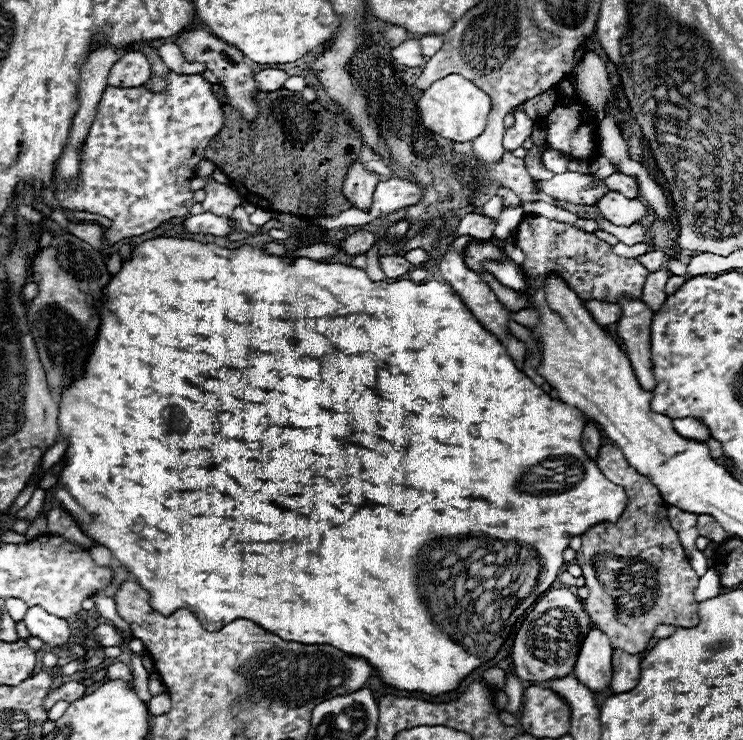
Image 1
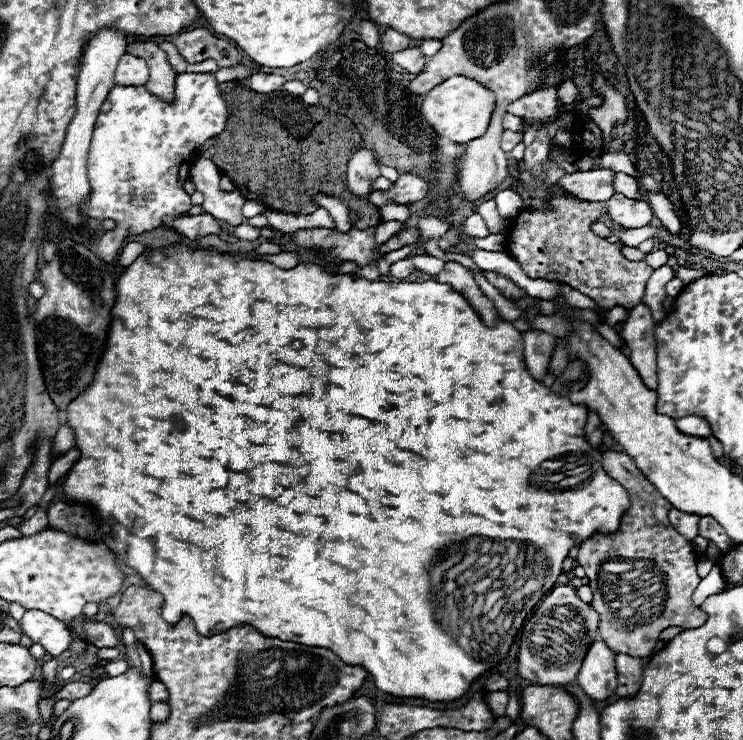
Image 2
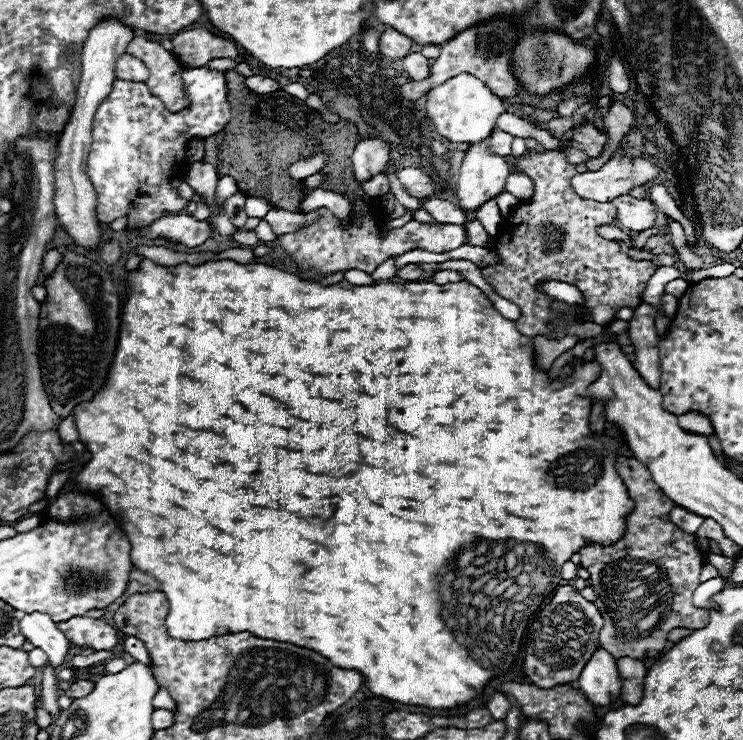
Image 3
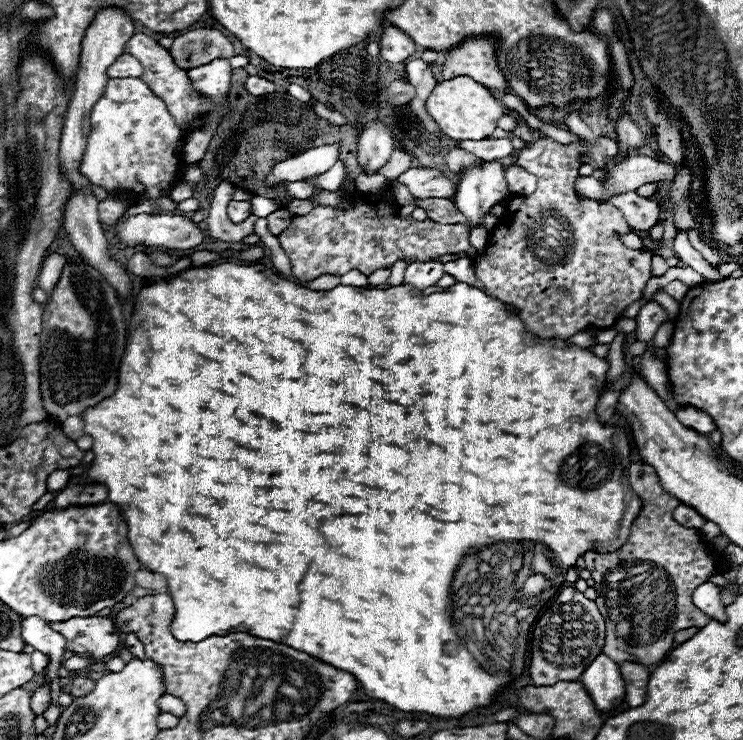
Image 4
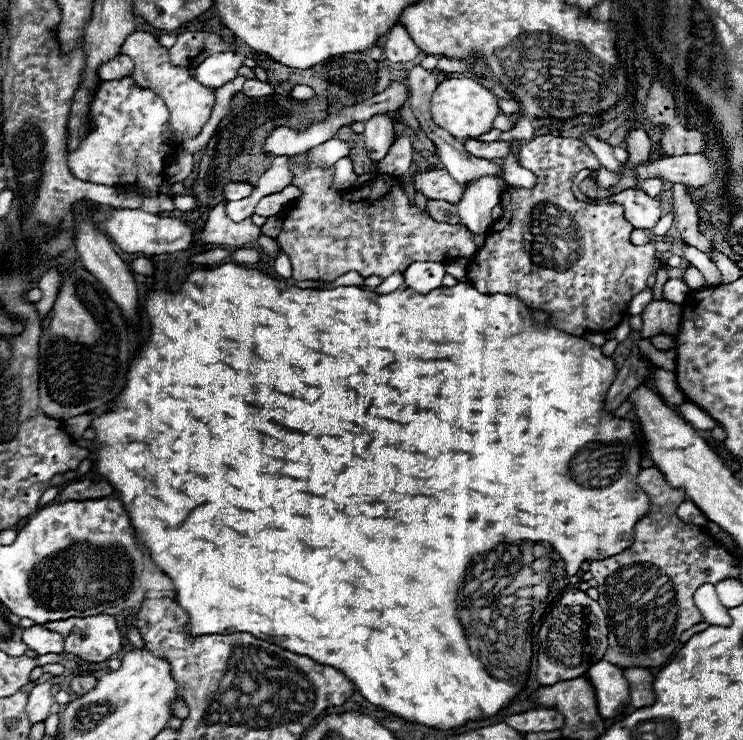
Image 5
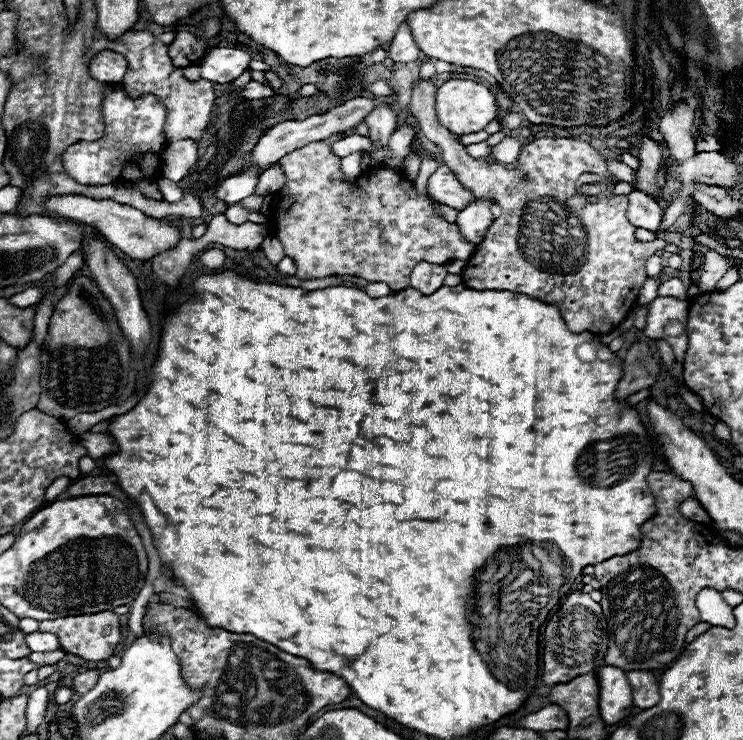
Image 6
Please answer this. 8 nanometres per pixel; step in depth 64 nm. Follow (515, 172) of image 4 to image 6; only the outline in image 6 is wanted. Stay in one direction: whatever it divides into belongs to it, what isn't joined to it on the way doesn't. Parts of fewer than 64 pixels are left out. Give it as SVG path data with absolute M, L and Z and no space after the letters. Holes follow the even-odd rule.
M506 138L498 146L494 146L492 158L502 164L514 164L520 156L520 150L522 150L522 142L518 138Z

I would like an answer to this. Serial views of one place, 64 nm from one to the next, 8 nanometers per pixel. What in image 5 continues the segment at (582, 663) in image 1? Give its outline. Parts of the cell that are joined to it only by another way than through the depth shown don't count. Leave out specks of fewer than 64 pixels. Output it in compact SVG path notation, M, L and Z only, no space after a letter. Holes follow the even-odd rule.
M606 660L596 662L584 674L594 688L596 706L602 718L614 718L622 714L622 708L630 700L630 688L622 674L622 668Z

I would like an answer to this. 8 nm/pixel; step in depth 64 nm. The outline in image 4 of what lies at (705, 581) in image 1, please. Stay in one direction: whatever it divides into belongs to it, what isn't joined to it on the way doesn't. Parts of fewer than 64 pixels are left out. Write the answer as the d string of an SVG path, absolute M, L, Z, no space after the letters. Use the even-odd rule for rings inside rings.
M704 582L694 590L692 602L696 606L700 606L700 610L704 610L710 618L716 620L726 620L726 612L724 612L724 604L720 600L720 588L714 582Z

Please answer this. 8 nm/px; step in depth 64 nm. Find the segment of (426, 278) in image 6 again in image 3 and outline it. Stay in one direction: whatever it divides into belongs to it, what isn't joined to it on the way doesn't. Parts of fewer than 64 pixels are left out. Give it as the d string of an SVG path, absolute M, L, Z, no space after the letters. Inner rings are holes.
M406 264L406 266L402 266L400 270L396 270L396 276L398 278L402 278L402 280L418 280L418 278L432 278L434 274L426 274L426 272L422 272L416 264Z

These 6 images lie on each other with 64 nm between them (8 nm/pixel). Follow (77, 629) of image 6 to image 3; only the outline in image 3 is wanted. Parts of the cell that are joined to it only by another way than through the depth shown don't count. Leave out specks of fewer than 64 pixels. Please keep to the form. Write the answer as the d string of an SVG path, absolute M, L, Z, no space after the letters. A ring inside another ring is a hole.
M76 616L68 622L60 622L58 626L60 630L64 630L64 634L68 634L70 644L74 646L88 646L92 650L112 650L118 644L116 630L102 618Z

